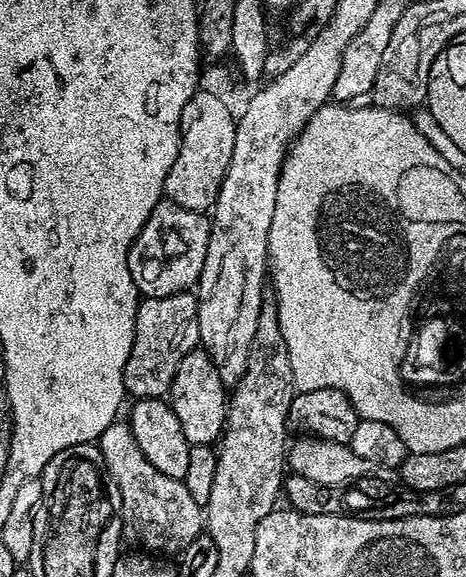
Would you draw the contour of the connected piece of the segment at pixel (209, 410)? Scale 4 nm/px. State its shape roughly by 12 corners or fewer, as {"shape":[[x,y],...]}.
{"shape":[[206,351],[181,357],[169,402],[192,445],[227,421],[229,389]]}

